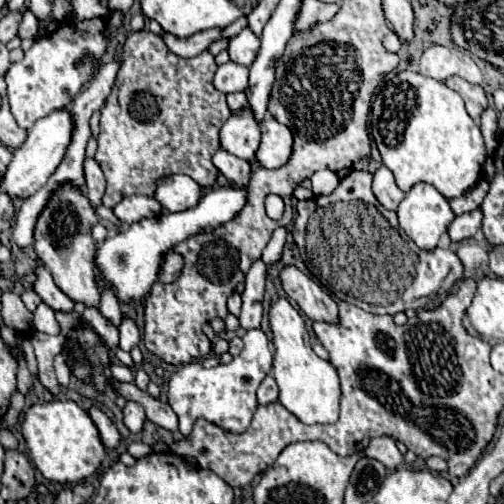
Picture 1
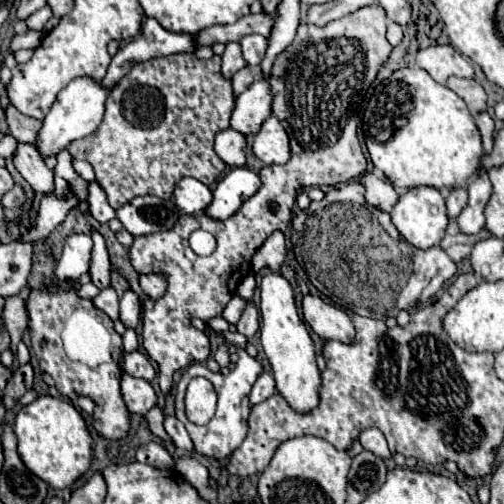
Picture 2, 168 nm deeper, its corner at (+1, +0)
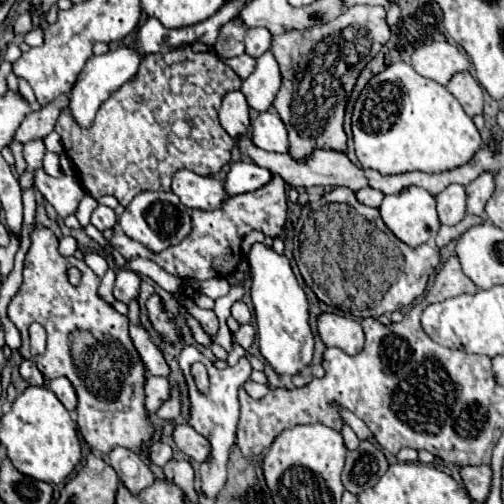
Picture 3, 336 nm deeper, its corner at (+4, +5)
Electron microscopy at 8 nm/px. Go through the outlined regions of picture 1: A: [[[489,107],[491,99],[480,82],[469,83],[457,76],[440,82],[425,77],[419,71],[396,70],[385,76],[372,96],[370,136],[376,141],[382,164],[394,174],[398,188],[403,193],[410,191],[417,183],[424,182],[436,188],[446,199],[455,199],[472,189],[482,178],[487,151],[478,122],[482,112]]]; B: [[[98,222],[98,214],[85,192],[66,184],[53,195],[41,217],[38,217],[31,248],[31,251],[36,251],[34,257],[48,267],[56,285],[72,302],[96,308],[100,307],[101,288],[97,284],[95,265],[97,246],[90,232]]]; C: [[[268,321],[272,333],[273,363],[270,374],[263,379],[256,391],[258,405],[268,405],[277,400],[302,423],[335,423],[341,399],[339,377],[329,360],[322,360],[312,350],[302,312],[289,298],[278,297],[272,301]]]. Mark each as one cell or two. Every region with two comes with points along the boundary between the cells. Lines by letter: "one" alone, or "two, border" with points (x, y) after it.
A: two, border (445, 82), (446, 85), (461, 97), (465, 109), (477, 123)
B: one
C: two, border (270, 373), (277, 386), (277, 399)

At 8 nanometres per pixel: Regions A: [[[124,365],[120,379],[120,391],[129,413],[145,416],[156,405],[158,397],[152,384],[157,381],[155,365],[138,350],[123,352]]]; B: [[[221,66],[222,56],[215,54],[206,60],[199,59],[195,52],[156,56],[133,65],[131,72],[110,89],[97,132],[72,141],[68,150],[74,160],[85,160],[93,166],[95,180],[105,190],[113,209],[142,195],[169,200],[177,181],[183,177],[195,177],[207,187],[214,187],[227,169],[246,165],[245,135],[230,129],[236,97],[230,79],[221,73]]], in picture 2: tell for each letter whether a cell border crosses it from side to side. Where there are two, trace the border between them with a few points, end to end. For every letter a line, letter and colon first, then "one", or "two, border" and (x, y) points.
A: two, border (122, 372), (126, 371), (133, 376), (145, 378), (152, 383)
B: two, border (229, 128), (222, 129), (213, 139), (213, 150), (227, 168)

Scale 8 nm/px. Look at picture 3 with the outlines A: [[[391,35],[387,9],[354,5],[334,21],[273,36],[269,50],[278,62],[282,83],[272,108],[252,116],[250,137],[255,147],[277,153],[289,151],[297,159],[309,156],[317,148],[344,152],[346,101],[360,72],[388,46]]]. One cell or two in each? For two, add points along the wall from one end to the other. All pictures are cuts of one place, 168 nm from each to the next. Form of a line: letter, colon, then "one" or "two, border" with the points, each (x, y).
A: two, border (272, 107), (286, 130), (289, 150)

